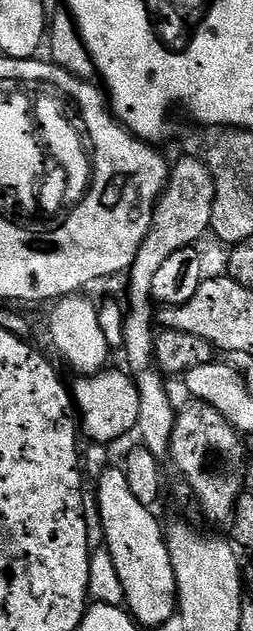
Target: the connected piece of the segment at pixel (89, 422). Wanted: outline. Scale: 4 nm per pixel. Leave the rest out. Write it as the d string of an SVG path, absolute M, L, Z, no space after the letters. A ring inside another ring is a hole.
M105 369L98 375L77 378L70 387L75 410L78 412L78 423L92 441L103 441L112 445L115 439L137 430L140 425L140 394L136 380L127 370L112 371ZM80 410L80 415L79 415Z

